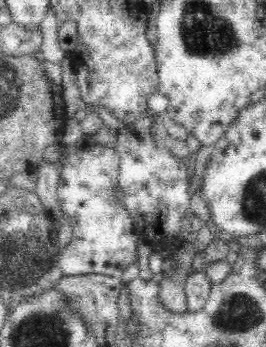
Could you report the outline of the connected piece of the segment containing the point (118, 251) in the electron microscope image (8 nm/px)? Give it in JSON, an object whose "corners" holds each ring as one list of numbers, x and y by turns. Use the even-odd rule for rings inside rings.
{"corners":[[88,141,83,148,66,156,59,166,57,199,73,228,72,240,58,253,57,263,63,276,101,274,121,278,124,271,137,262,139,237,114,190,119,185,118,152]]}

